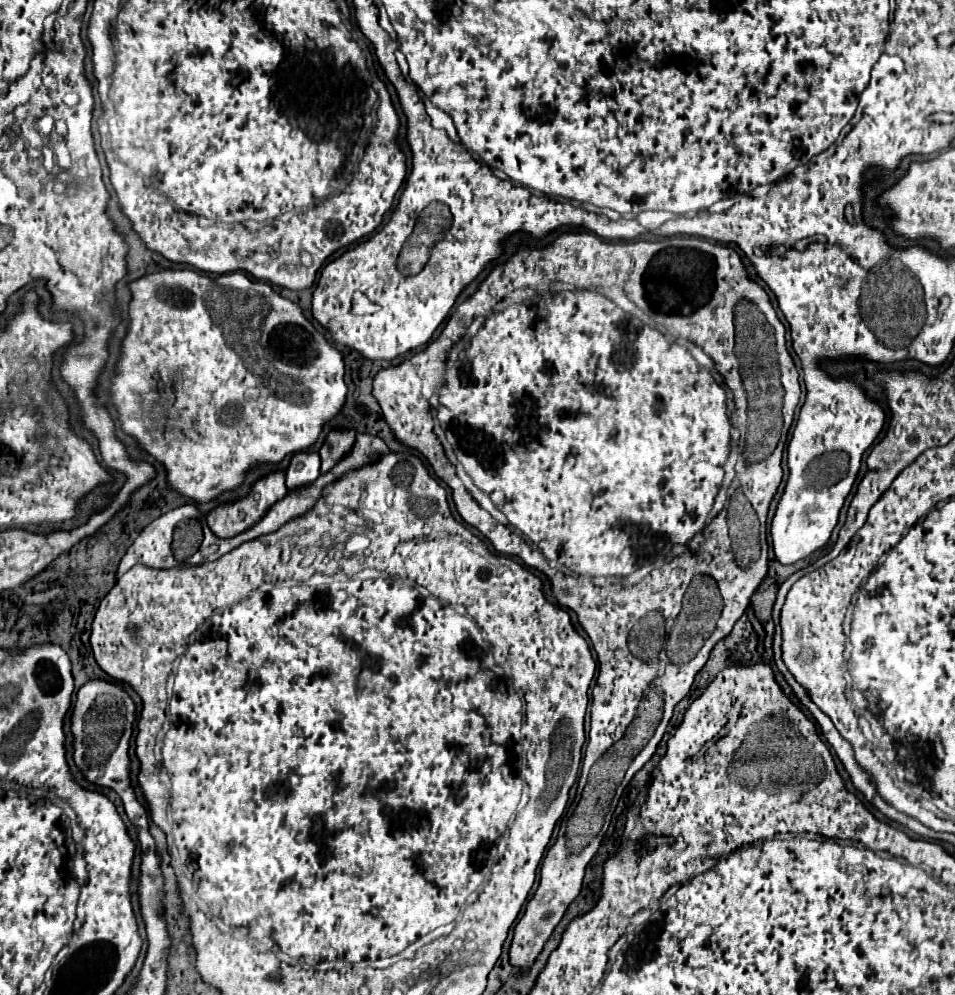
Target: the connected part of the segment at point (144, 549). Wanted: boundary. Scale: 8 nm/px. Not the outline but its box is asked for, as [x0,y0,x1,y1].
[117,504,201,578]

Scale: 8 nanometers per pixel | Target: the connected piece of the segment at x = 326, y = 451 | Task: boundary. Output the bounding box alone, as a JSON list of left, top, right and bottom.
[319,430,355,474]

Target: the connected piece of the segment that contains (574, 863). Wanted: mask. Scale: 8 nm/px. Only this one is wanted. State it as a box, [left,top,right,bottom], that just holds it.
[509,834,601,974]

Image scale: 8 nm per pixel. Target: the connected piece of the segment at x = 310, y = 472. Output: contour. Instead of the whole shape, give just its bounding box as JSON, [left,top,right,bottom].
[285,452,319,488]

